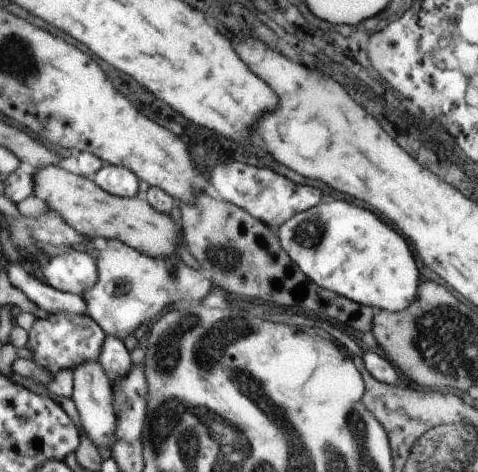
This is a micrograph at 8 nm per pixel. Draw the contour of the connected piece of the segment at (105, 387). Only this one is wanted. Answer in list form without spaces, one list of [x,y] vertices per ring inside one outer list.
[[[90,361],[74,367],[71,399],[76,405],[82,421],[82,429],[86,433],[86,437],[90,439],[90,443],[97,449],[100,447],[111,448],[112,443],[116,441],[118,419],[114,407],[113,384],[107,372],[102,369],[100,361]]]

